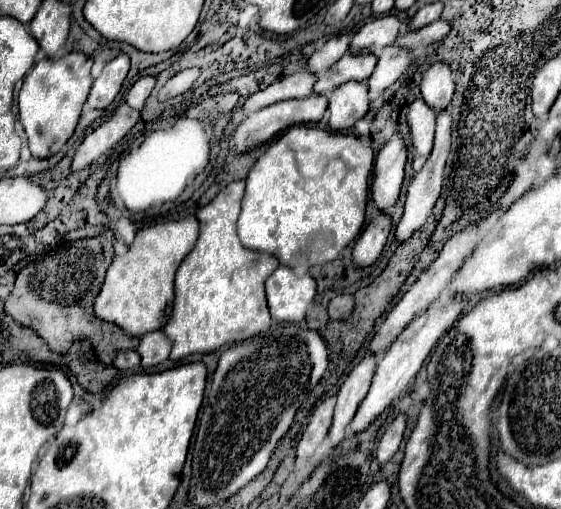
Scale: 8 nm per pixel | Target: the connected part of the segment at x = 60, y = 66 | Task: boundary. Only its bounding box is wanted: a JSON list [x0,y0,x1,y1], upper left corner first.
[18,52,92,158]

